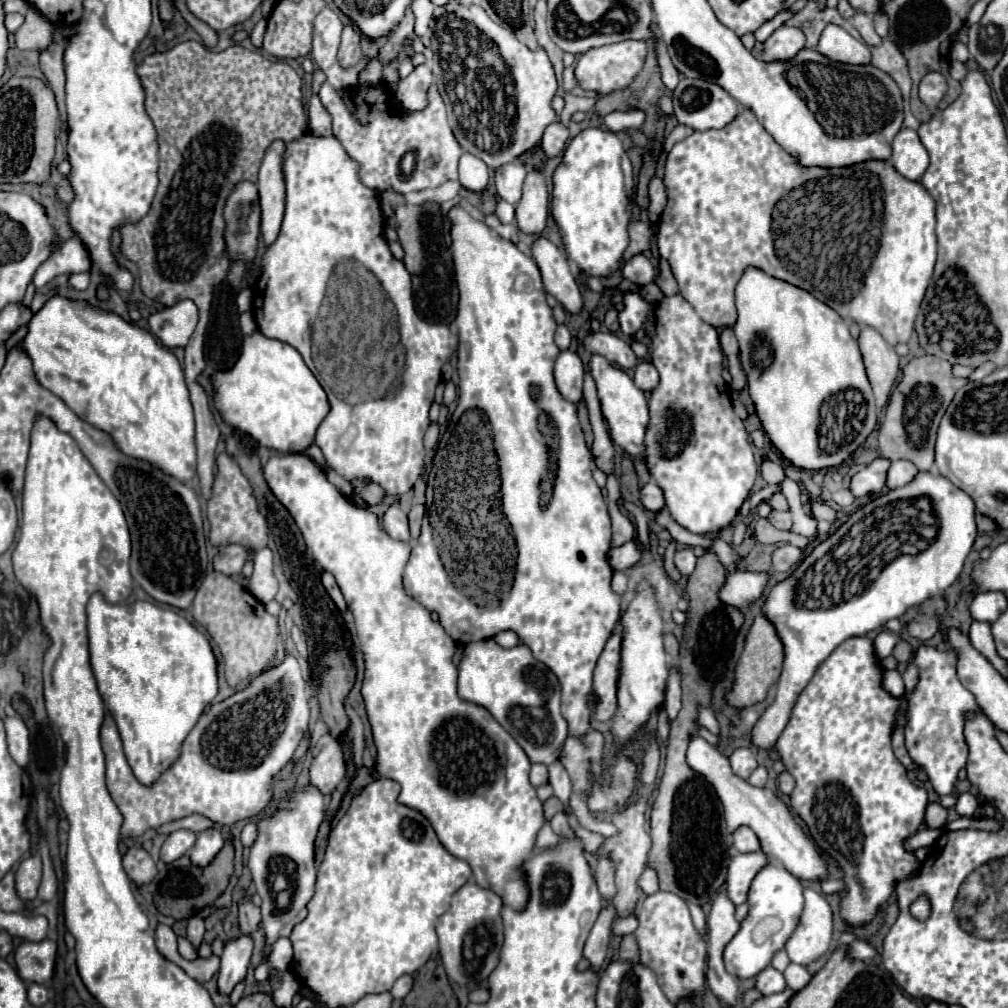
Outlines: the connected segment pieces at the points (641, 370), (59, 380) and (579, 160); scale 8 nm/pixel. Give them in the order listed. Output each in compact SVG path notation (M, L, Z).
M640 361L634 369L634 383L640 391L652 393L658 385L658 373L656 367L650 361Z
M60 295L50 297L26 327L28 333L22 339L22 349L32 359L36 381L44 389L60 397L82 421L110 433L122 453L150 461L184 483L196 475L194 413L184 371L178 359L160 347L150 331L130 325L120 315L98 309L88 301L74 301Z
M584 129L578 133L568 149L564 151L562 163L554 171L554 197L552 197L552 215L560 227L568 259L572 259L582 273L608 277L618 269L620 257L628 245L628 223L630 223L630 195L632 195L632 165L612 131L604 129Z

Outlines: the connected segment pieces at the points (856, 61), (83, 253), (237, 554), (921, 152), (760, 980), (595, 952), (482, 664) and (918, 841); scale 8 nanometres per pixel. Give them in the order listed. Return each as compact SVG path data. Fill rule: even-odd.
M828 25L820 37L820 43L816 47L822 55L826 55L832 61L838 63L850 63L850 65L870 65L872 53L866 43L854 39L838 25Z
M72 237L62 245L60 251L52 253L50 259L44 265L40 265L32 283L36 289L40 289L60 273L82 273L82 271L90 271L90 267L92 261L86 247L82 245L80 239Z
M228 545L220 549L220 553L214 557L214 571L222 575L240 575L242 565L246 559L246 549L240 545Z
M902 129L894 137L890 163L902 177L910 181L920 181L920 177L928 169L928 151L920 143L916 131Z
M766 967L764 971L758 973L756 977L756 989L762 993L762 995L772 995L772 993L778 993L786 987L786 979L784 975L774 969L774 967Z
M608 905L606 909L600 911L600 917L596 919L596 923L586 939L584 959L590 961L590 971L594 971L594 973L598 973L606 961L612 921L614 921L614 909Z
M494 639L468 643L458 663L458 697L488 709L516 739L532 763L550 765L560 757L568 737L568 727L560 713L560 683L544 663L532 657L526 645L506 649Z
M920 829L914 837L910 837L906 841L906 849L916 851L920 847L930 847L930 845L934 845L934 841L938 839L940 833L942 833L942 829Z

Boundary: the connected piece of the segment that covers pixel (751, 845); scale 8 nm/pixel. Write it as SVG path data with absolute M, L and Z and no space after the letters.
M746 827L736 829L734 835L732 835L732 839L734 839L734 847L736 847L738 851L742 851L742 853L760 851L760 841L758 841L756 833L750 831L750 829L746 829Z

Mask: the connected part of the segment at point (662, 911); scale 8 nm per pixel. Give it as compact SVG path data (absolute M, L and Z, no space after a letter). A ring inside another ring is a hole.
M658 891L654 895L648 895L636 907L636 919L638 929L634 931L634 937L640 947L640 963L656 973L666 997L672 1003L678 1003L690 993L696 993L700 997L706 969L706 941L696 931L686 901L674 893Z

